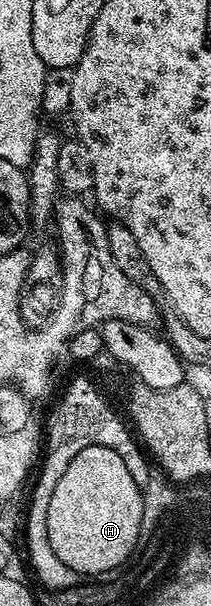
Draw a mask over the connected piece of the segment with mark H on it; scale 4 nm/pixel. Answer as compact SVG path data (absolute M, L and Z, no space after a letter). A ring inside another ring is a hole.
M89 446L81 450L81 454L69 462L65 474L61 474L57 490L53 490L53 498L49 498L49 506L45 509L45 531L57 558L73 570L92 574L114 567L122 569L131 552L136 551L142 510L143 492L137 482L133 482L133 474L129 474L125 462L121 462L121 454L105 446Z

